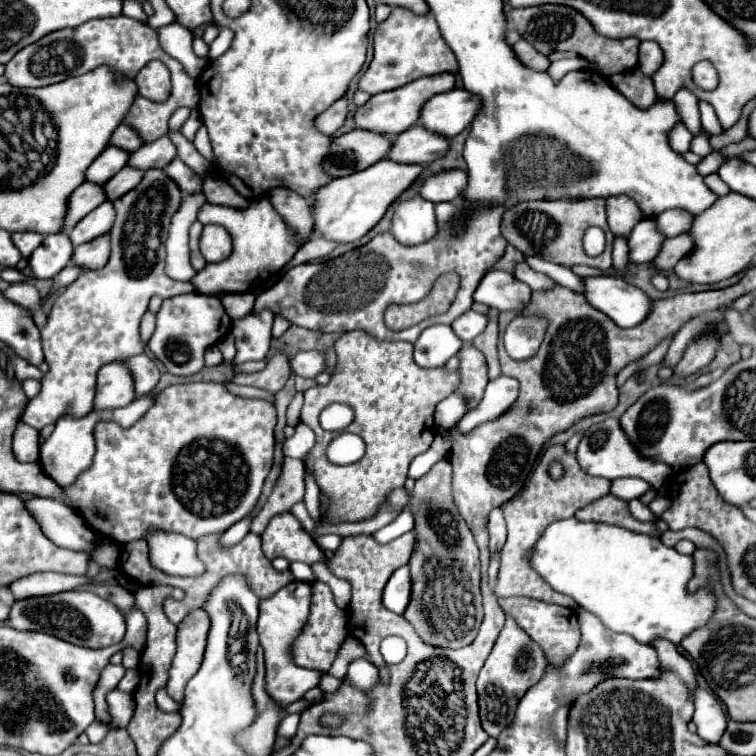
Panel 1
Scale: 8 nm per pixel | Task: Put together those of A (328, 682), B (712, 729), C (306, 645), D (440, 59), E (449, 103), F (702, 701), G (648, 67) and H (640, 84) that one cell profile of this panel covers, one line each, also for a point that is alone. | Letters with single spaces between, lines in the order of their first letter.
A
B F
C
D
E
G
H

